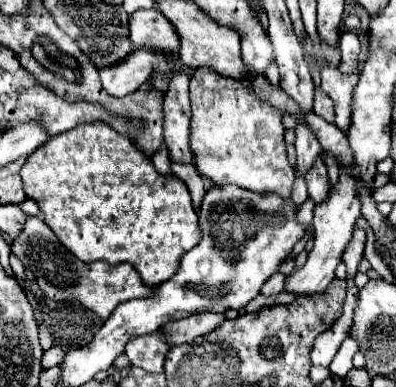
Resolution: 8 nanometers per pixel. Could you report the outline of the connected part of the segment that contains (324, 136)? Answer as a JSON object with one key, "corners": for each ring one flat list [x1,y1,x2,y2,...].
{"corners":[[307,113,307,117,303,117,303,121,307,121,307,125,311,125,311,131,319,139,323,151,331,153,335,157,335,161,339,163,339,157,343,157,343,153,347,153,347,137,333,123,327,123,325,119,317,117,315,113]]}

